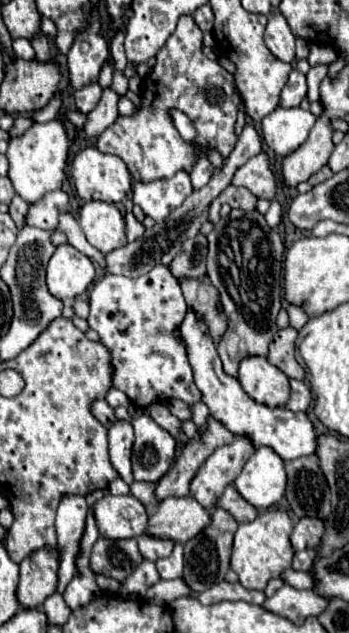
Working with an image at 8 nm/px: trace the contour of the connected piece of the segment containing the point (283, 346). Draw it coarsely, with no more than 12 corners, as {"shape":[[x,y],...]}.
{"shape":[[279,329],[267,359],[289,379],[303,379],[295,359],[295,329]]}

